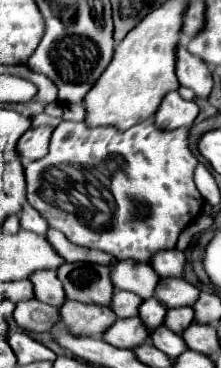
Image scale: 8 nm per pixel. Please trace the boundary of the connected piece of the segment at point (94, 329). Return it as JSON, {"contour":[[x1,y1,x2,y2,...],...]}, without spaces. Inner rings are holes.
{"contour":[[66,301,60,307,60,315,66,331,78,337,102,337,118,319,110,307,84,305,78,301]]}

